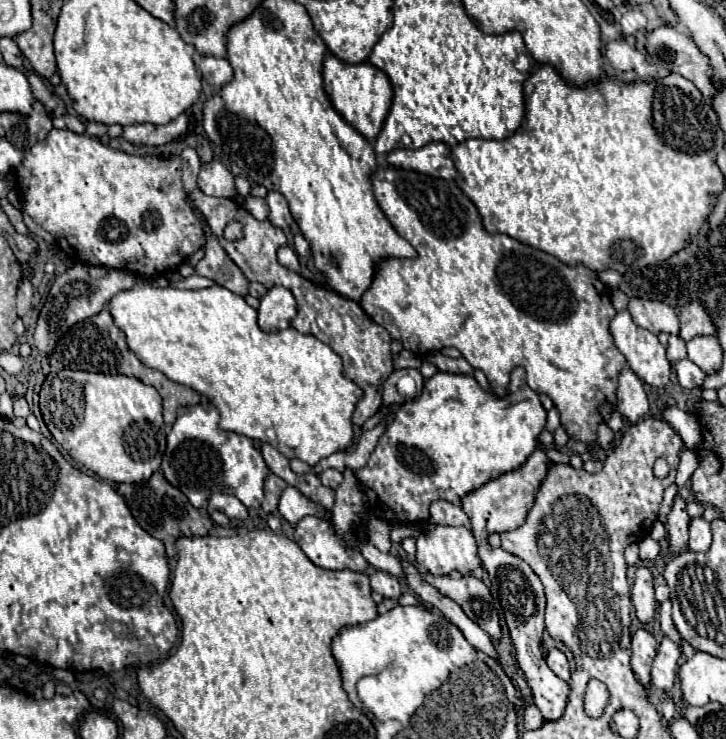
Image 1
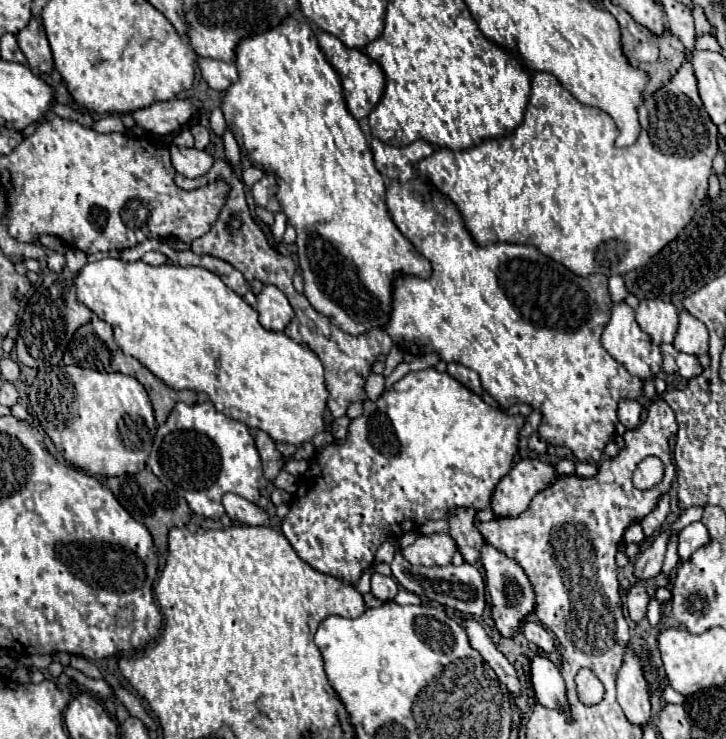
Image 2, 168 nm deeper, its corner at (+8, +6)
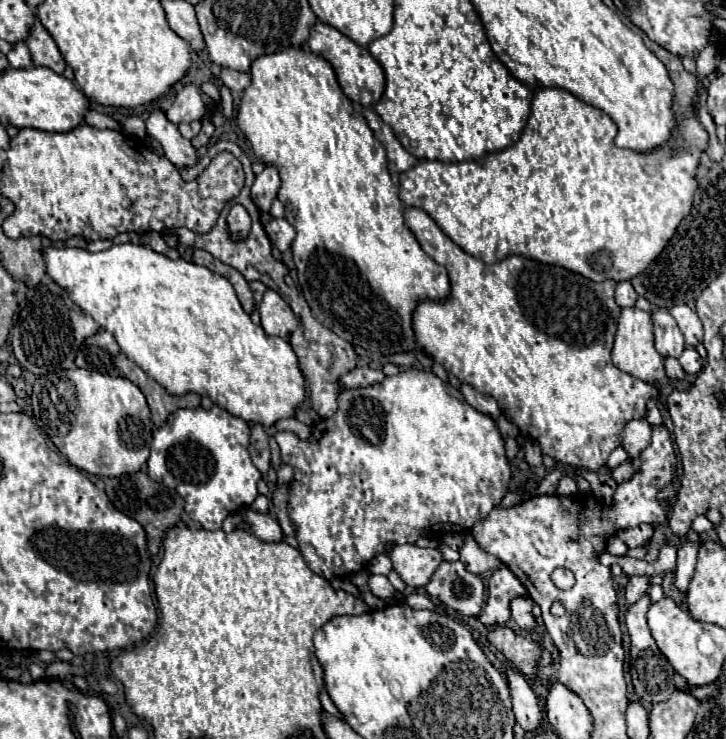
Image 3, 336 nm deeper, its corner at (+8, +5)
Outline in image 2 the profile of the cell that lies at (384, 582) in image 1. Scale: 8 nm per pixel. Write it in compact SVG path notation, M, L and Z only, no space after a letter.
M373 572L371 576L371 594L383 602L389 602L397 596L399 592L399 584L395 582L395 578L387 578L387 576L381 576L377 572Z

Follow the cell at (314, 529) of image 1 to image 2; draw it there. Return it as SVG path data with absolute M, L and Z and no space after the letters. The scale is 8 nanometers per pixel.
M427 368L427 370L419 370L419 372L409 372L405 374L399 382L393 384L391 390L385 390L377 400L365 400L363 402L363 414L353 418L349 424L349 436L345 440L333 440L331 444L323 446L311 460L307 466L307 472L301 476L299 484L297 484L297 492L293 494L293 502L291 502L291 510L287 514L287 518L281 524L281 530L285 534L285 538L289 540L289 544L295 548L295 552L299 554L301 560L305 560L311 568L339 578L347 584L355 584L363 572L363 568L367 568L373 562L373 556L379 548L379 544L383 544L389 538L399 540L405 532L411 530L419 530L427 520L441 520L441 518L449 518L449 512L453 508L471 508L475 512L489 508L495 486L499 484L499 480L511 470L513 466L513 458L517 454L517 442L519 442L519 430L525 424L525 418L521 416L509 416L503 410L497 410L493 406L487 406L481 396L473 394L471 390L467 390L461 382L457 382L455 378L451 378L447 372L437 372L435 368Z

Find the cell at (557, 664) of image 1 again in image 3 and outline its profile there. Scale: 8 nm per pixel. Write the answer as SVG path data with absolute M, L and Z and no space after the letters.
M519 597L511 601L511 617L525 633L531 633L535 629L535 617L531 615L531 607L533 601L529 597Z

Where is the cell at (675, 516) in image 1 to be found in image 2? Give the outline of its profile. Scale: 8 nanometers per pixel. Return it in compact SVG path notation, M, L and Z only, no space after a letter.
M663 530L661 534L655 536L655 540L649 544L649 548L645 548L639 554L639 558L635 562L635 572L633 572L637 580L651 580L651 578L655 578L661 572L661 566L663 566L663 560L665 560L667 542L669 542L669 536Z

